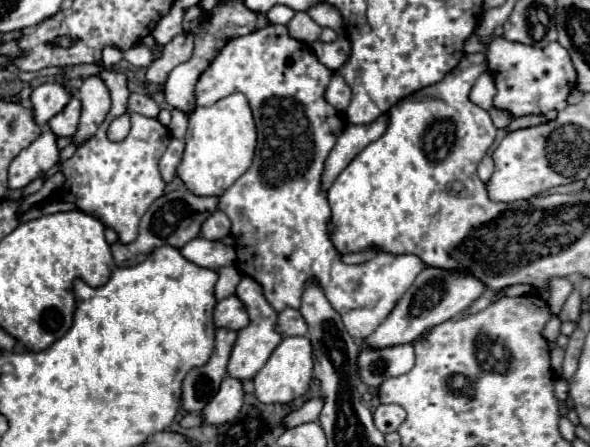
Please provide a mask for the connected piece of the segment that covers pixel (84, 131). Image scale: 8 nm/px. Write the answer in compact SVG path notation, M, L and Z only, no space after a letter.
M91 75L83 81L79 89L79 99L83 103L79 129L73 137L75 143L83 143L95 135L97 127L103 123L105 115L111 109L111 95L99 75Z

